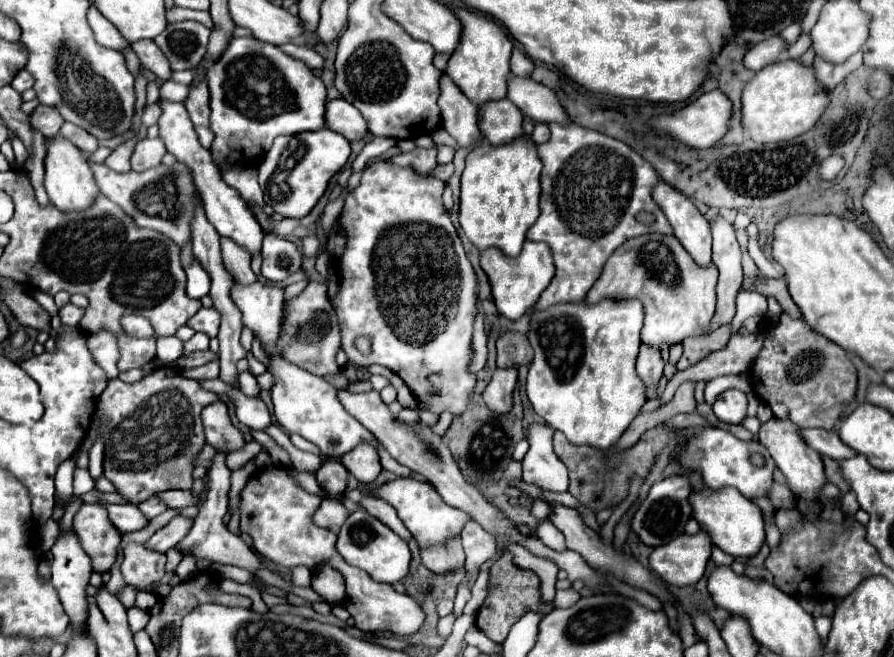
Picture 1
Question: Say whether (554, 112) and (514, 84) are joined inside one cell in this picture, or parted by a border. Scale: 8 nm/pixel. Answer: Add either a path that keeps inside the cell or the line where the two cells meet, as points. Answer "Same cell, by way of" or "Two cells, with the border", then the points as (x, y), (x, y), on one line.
Same cell, by way of (549, 112)

